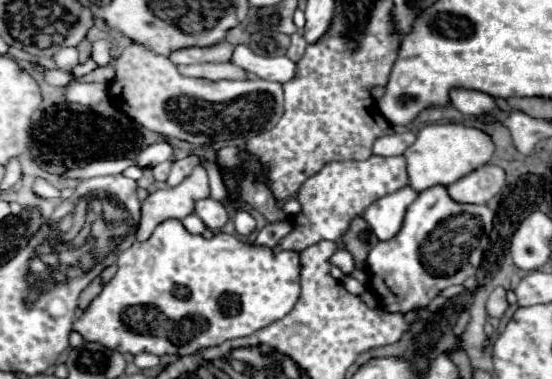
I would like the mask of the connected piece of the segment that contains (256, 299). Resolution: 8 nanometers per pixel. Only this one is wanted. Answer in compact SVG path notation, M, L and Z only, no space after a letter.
M177 219L157 225L147 241L135 241L119 255L117 267L117 275L105 283L103 291L89 303L83 315L75 319L73 331L77 331L83 341L99 343L123 355L193 355L229 339L247 337L285 317L295 307L301 293L301 255L297 251L273 253L271 247L253 245L227 233L205 239L189 233Z

